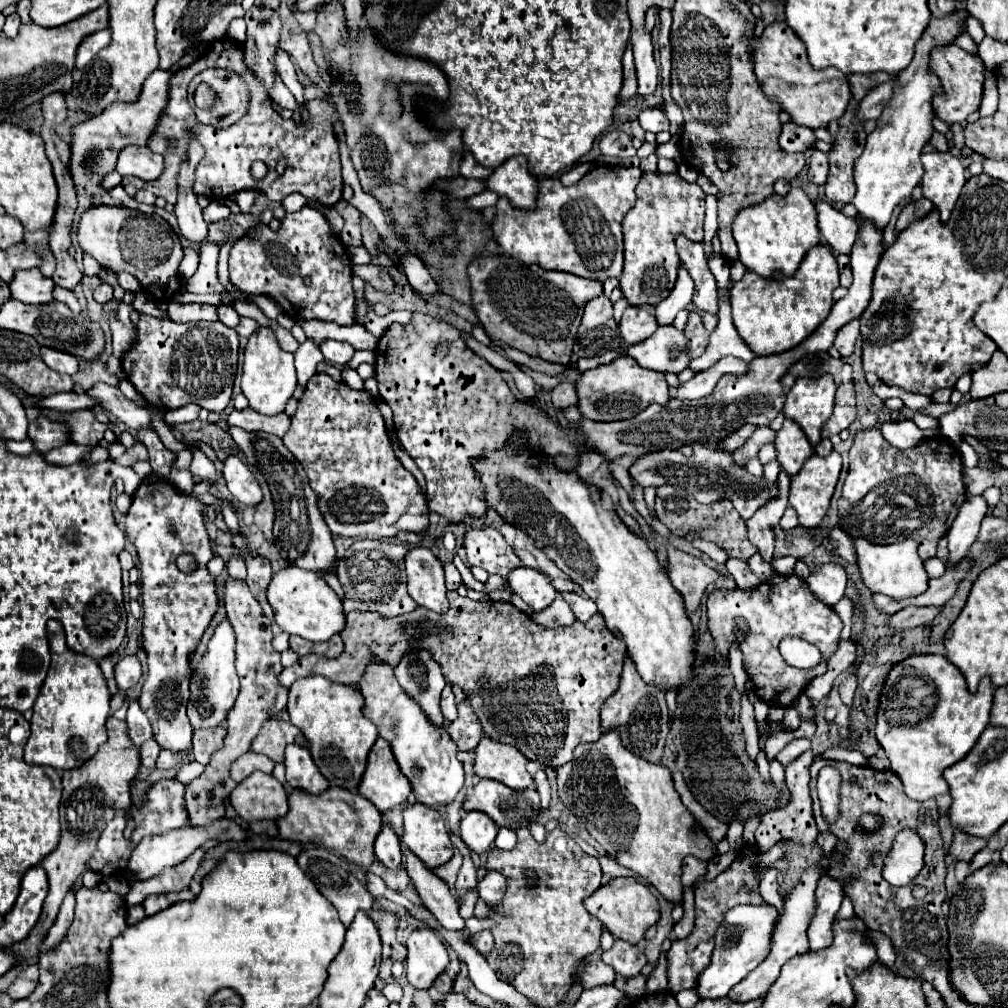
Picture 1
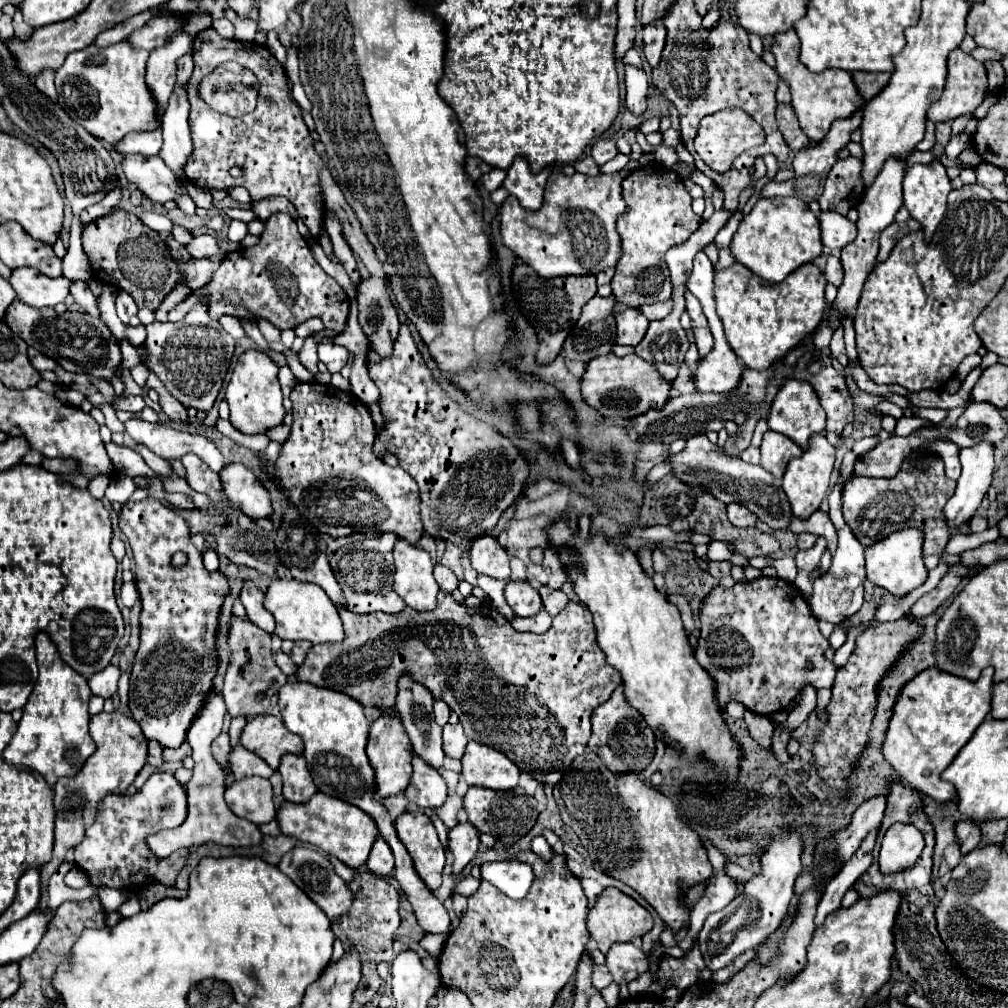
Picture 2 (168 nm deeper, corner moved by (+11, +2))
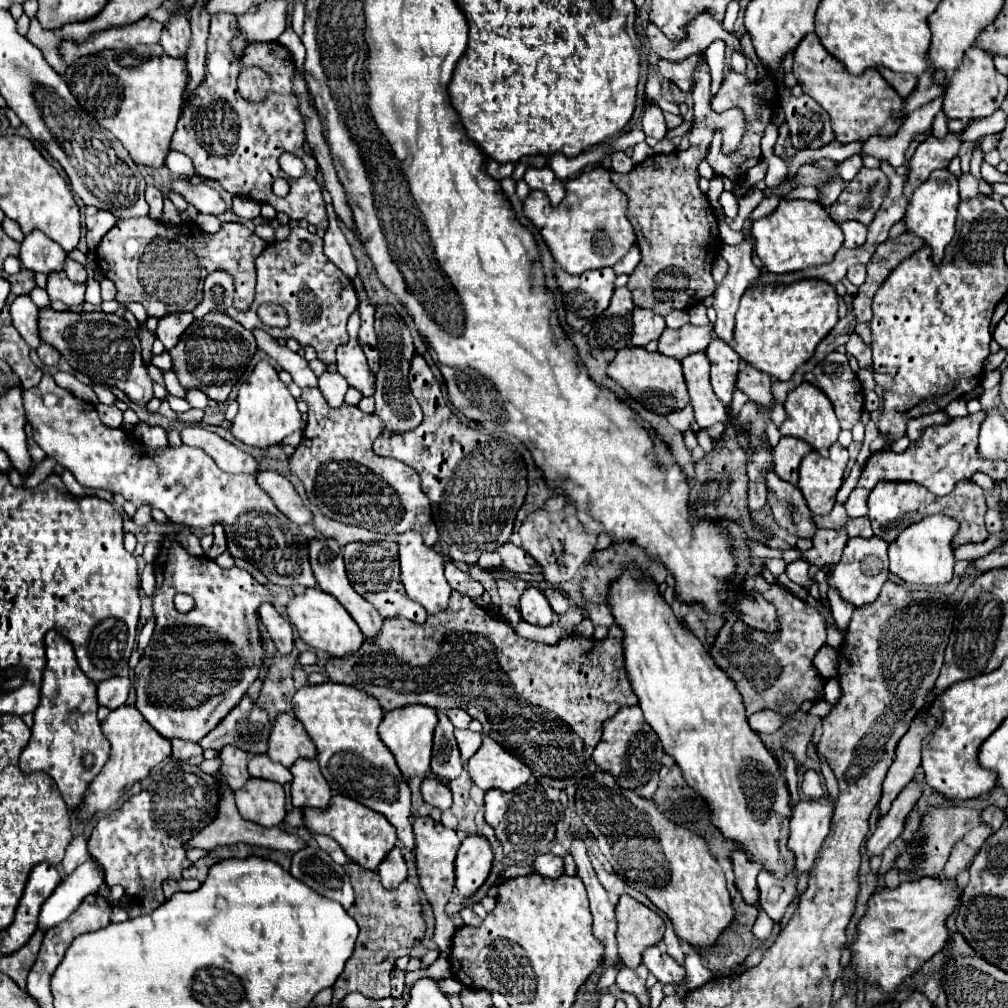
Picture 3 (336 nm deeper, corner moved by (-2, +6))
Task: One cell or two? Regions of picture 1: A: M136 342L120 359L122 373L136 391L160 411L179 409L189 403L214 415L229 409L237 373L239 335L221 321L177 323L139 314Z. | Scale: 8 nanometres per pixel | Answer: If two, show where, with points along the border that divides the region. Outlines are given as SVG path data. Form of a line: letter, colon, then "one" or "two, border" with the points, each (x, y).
A: one

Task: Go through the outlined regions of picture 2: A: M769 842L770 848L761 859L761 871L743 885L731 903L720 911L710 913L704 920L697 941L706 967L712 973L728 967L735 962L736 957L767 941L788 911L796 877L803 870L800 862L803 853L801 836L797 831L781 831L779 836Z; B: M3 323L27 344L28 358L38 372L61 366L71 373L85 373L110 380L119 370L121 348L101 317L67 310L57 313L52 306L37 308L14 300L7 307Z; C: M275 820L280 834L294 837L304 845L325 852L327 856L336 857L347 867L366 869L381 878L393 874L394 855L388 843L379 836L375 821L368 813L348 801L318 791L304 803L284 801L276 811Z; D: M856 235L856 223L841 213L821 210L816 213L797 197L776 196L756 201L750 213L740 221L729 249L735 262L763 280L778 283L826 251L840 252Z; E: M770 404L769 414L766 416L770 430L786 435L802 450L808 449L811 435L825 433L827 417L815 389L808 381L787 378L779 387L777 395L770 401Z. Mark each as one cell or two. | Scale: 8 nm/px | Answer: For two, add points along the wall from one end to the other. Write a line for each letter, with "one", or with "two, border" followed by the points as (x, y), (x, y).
A: one
B: two, border (28, 347), (36, 348), (44, 355), (50, 356), (57, 365)
C: two, border (378, 835), (371, 844), (365, 861), (365, 868)
D: two, border (817, 213), (816, 220), (819, 224), (820, 244), (826, 250)
E: one

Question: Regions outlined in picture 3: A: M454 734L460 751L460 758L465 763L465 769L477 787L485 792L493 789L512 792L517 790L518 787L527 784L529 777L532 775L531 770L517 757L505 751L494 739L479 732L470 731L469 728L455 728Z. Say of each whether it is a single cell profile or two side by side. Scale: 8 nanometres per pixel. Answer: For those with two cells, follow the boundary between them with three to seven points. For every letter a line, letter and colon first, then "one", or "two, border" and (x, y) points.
A: two, border (483, 735), (481, 737), (481, 744), (466, 763)

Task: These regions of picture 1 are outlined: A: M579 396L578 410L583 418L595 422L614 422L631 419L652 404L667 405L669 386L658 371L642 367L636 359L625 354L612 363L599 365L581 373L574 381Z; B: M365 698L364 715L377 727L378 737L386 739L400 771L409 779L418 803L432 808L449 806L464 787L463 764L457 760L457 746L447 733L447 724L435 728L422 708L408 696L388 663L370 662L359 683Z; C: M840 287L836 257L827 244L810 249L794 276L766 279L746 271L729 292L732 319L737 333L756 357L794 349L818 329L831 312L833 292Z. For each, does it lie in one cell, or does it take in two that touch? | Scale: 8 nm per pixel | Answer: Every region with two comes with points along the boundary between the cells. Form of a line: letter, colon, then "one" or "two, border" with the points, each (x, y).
A: one
B: one
C: one

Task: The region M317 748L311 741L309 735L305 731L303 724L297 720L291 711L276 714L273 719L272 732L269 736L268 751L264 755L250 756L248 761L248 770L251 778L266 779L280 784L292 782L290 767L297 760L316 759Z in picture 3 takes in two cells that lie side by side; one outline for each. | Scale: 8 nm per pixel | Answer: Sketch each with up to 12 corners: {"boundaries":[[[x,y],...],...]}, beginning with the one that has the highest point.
{"boundaries":[[[291,711],[276,714],[267,756],[290,768],[317,748]],[[267,754],[250,756],[251,778],[292,782],[290,768]]]}

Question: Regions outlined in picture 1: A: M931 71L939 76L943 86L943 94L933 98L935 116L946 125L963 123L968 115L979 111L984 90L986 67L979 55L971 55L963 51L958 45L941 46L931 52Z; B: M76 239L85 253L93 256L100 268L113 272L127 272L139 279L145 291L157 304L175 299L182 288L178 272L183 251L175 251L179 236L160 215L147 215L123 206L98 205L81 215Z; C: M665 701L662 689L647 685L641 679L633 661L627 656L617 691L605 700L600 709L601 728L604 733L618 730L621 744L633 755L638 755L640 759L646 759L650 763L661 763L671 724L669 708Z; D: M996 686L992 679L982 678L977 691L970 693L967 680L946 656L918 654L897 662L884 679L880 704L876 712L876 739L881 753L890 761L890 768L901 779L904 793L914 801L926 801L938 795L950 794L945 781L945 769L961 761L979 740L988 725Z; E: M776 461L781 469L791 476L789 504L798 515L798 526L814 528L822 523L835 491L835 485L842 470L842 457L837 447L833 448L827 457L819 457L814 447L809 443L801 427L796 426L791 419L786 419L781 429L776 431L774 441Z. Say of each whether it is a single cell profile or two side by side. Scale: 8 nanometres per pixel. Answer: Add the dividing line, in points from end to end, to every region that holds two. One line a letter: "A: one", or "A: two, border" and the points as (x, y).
A: one
B: one
C: one
D: one
E: two, border (814, 454), (801, 465), (791, 476)

